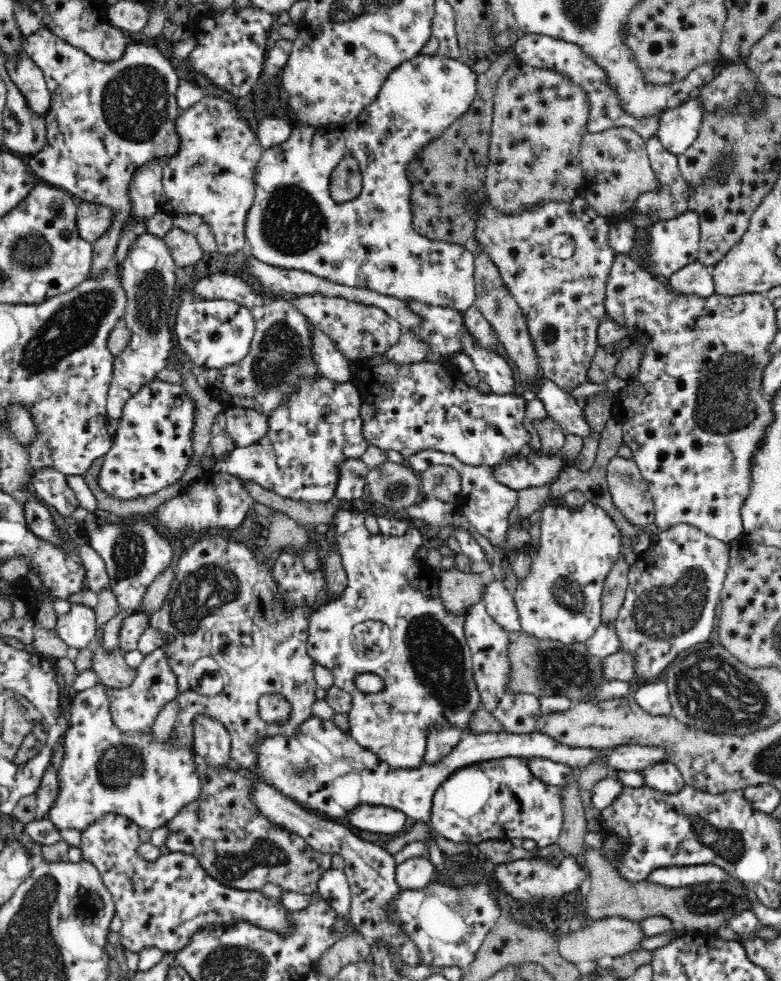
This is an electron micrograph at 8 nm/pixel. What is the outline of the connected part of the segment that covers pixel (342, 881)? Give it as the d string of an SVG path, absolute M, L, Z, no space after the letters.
M330 868L322 873L316 894L331 904L341 916L349 916L351 892L345 872L342 869Z

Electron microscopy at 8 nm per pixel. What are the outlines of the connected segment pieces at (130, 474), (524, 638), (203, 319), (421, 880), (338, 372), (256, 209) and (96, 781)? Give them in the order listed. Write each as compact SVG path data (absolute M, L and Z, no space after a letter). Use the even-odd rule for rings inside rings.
M155 379L144 384L134 397L125 404L124 414L119 425L111 452L104 457L104 464L100 471L99 481L101 487L119 498L132 498L140 494L152 494L166 484L172 484L182 478L188 468L190 457L193 455L191 433L194 426L194 405L183 385L172 384L169 381Z
M521 632L517 640L511 642L509 653L514 668L511 686L539 698L567 696L572 702L592 701L599 696L599 688L610 680L605 673L604 658L594 656L586 643L562 644Z
M184 291L175 332L179 346L190 355L194 363L209 368L223 368L237 364L248 354L255 332L255 319L250 310L238 301L197 301L194 293Z
M412 858L394 868L394 883L398 891L420 890L430 884L435 868L429 858Z
M316 332L313 349L324 378L338 385L352 382L352 365L336 350L332 340Z
M418 53L416 56L410 58L410 60L400 62L394 70L388 72L388 76L384 78L384 82L382 82L382 86L380 86L380 90L378 90L378 95L375 96L372 103L366 105L366 108L364 108L356 119L344 124L342 134L340 134L338 125L306 127L303 131L292 130L288 140L284 140L284 142L270 148L263 149L262 156L260 160L258 160L256 168L254 168L254 200L252 200L252 204L250 204L248 212L246 212L246 220L244 222L247 251L254 255L260 262L275 267L306 271L342 286L365 288L380 295L398 298L400 301L412 297L412 299L430 302L430 304L434 305L454 307L464 313L474 304L476 299L475 260L477 259L477 251L468 244L462 245L456 242L436 240L422 236L414 230L412 213L410 213L410 203L408 203L410 185L408 185L408 179L406 179L406 175L404 175L404 164L406 164L406 160L408 160L416 150L420 150L420 148L426 146L430 140L434 140L434 136L440 134L442 128L446 128L448 124L452 124L452 120L456 120L456 117L460 116L460 114L464 114L464 111L470 108L470 102L472 102L476 93L475 88L476 74L463 62L460 62L458 59L444 58L438 54L427 55ZM348 148L351 148L351 150L355 152L360 166L362 166L361 190L354 198L338 202L333 199L329 191L331 174L334 167L338 166L340 159L344 156L344 152L346 152Z
M97 684L95 687L91 687L80 692L77 692L71 706L71 716L68 720L68 727L66 730L65 740L65 755L64 760L60 769L60 796L54 801L54 806L50 810L49 820L55 825L57 829L68 829L72 828L80 832L88 830L92 824L99 823L100 820L104 820L106 816L122 816L126 818L132 824L136 824L139 828L146 828L150 831L156 830L160 826L163 826L167 821L172 821L179 812L184 809L187 805L190 805L194 801L198 801L202 794L202 777L200 777L199 766L197 763L197 749L195 748L195 739L193 734L190 734L188 738L189 742L179 742L179 734L177 732L177 726L172 726L168 736L156 736L153 730L146 728L146 730L130 730L126 732L122 730L114 721L110 712L108 697L104 693L104 686Z

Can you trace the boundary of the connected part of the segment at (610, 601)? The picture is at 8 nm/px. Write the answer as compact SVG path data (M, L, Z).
M624 555L610 569L603 588L603 620L615 620L618 610L622 608L627 588L627 575L630 564L624 561Z

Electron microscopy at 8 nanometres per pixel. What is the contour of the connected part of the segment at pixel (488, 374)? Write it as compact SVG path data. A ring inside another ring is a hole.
M466 333L465 353L471 356L476 363L475 368L481 380L490 385L492 393L512 393L516 384L514 383L514 372L508 366L505 358L482 351L482 348L475 347L475 342Z

